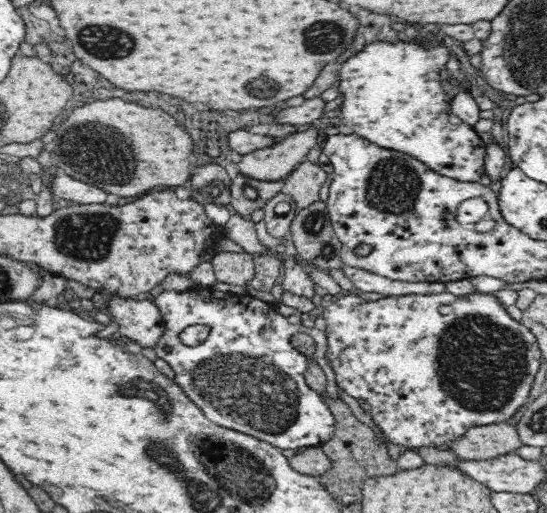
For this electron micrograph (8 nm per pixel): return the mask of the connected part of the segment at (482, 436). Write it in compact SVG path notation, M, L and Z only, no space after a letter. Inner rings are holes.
M508 421L469 428L463 437L451 443L451 450L461 460L491 461L522 447L516 426Z

